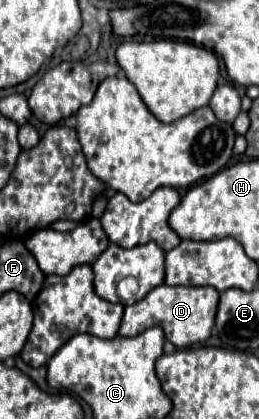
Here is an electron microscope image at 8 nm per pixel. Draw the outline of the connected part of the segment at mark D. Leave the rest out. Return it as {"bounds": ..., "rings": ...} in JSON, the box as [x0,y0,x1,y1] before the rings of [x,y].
{"bounds":[119,284,219,348],"rings":[[[161,284],[153,288],[143,300],[125,306],[125,316],[119,328],[121,336],[137,336],[151,326],[165,330],[165,338],[177,348],[189,348],[193,344],[205,342],[211,336],[219,304],[219,292],[213,286],[167,286]]]}

